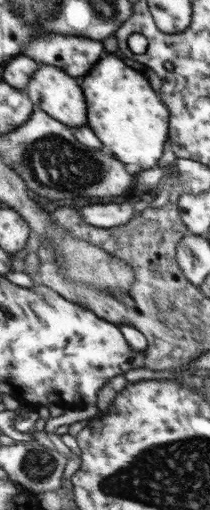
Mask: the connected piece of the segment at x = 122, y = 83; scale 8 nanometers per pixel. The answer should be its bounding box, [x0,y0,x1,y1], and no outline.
[80,56,171,171]

